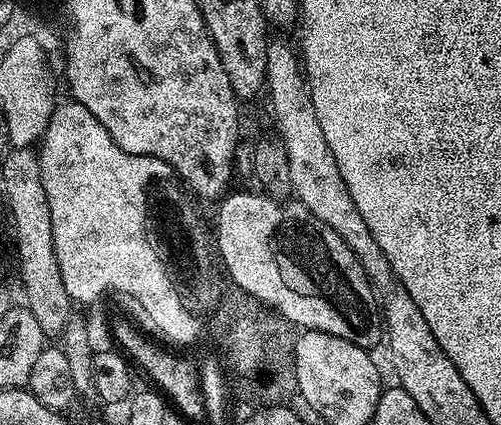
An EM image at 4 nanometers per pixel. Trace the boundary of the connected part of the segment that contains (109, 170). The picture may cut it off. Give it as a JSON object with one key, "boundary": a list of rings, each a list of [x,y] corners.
{"boundary":[[[73,100],[55,105],[41,146],[42,179],[54,221],[56,264],[60,264],[71,303],[94,306],[111,294],[130,302],[128,314],[134,322],[142,318],[146,326],[154,326],[168,340],[190,342],[198,326],[182,310],[178,294],[166,282],[162,262],[154,258],[154,250],[142,238],[142,186],[146,186],[146,178],[154,178],[162,170],[158,158],[124,152],[108,136],[104,124]]]}

